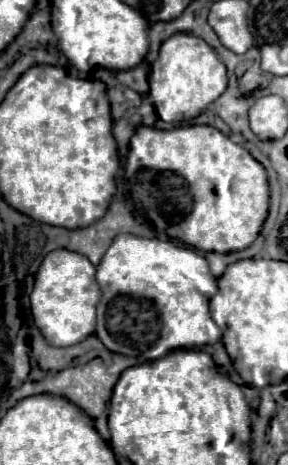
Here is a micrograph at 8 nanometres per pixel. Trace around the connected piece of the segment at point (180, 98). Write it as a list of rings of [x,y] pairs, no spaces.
[[[173,34],[161,44],[159,58],[153,62],[149,74],[149,98],[163,122],[183,122],[199,116],[211,102],[215,102],[227,88],[227,70],[225,64],[219,60],[217,52],[203,40],[193,34]]]

